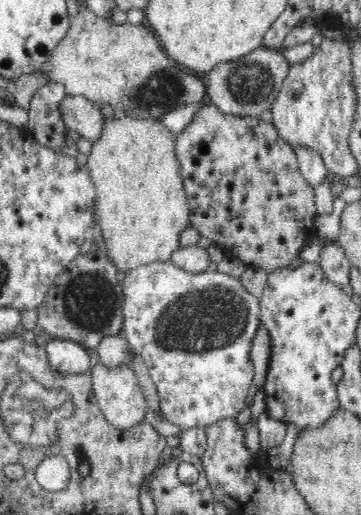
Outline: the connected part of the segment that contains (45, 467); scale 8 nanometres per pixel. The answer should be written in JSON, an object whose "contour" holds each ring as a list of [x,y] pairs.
{"contour":[[[55,452],[40,460],[36,468],[36,482],[46,491],[58,492],[65,490],[71,481],[71,466],[64,452]]]}

